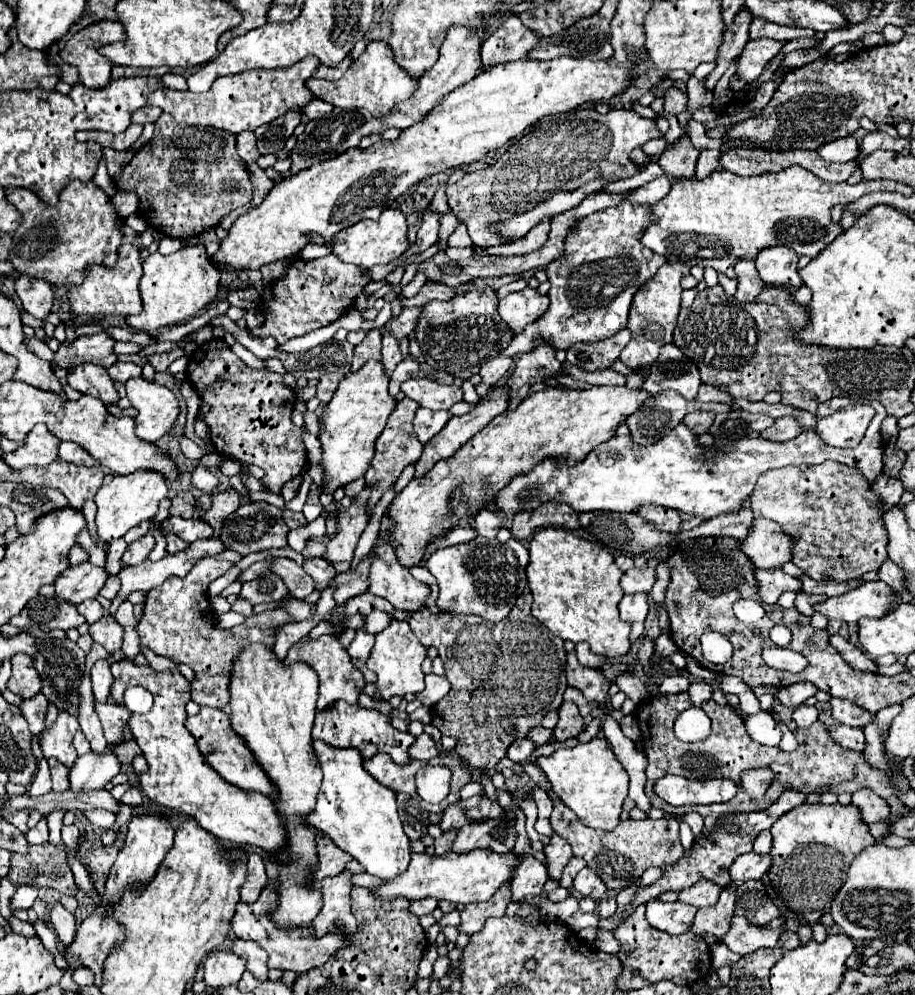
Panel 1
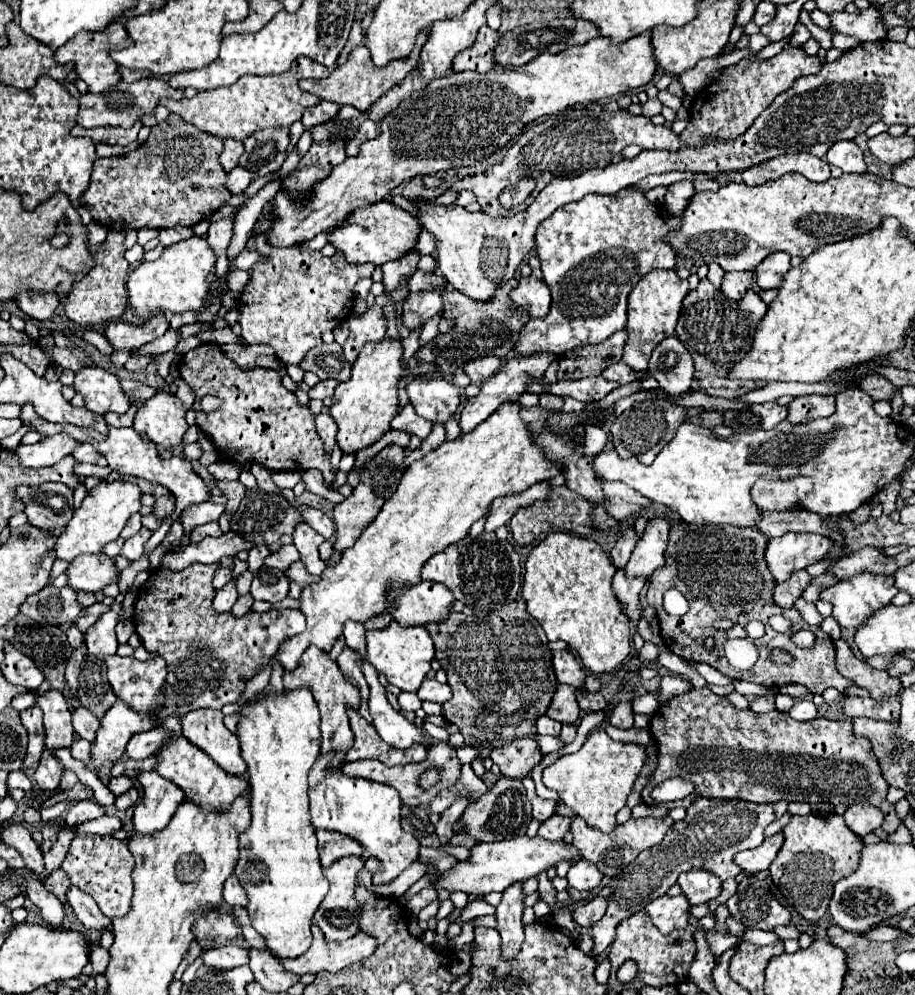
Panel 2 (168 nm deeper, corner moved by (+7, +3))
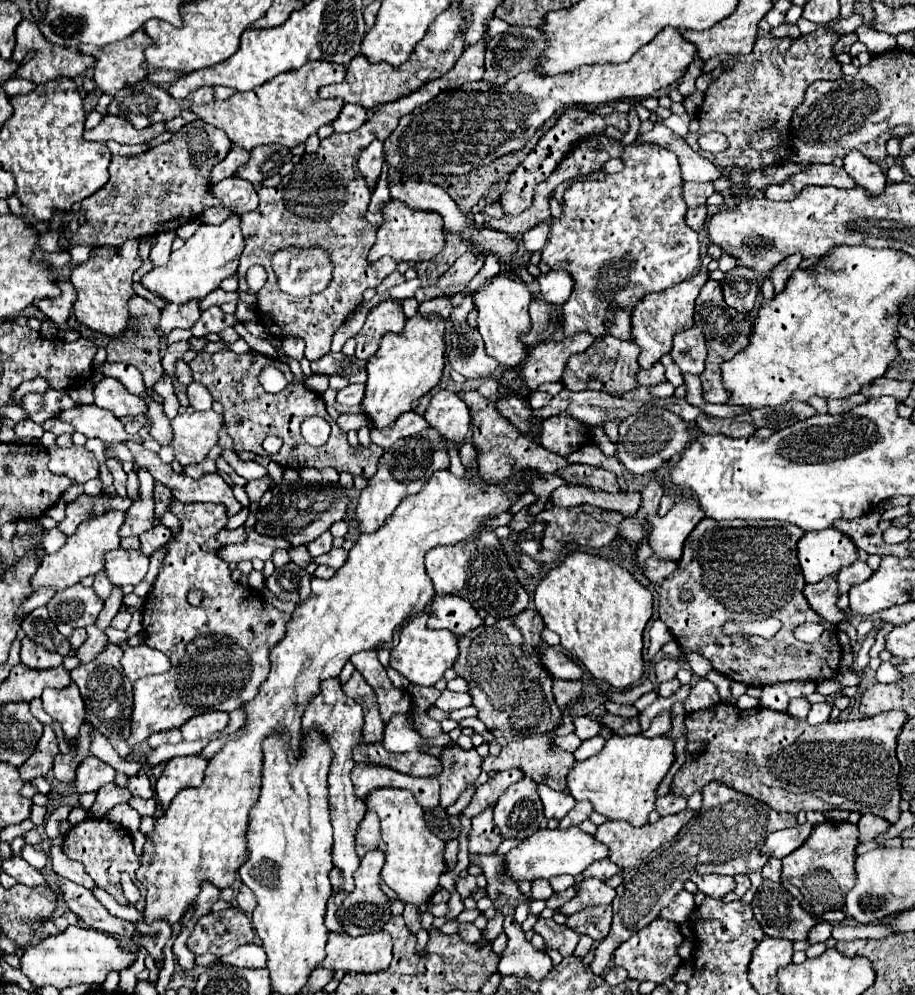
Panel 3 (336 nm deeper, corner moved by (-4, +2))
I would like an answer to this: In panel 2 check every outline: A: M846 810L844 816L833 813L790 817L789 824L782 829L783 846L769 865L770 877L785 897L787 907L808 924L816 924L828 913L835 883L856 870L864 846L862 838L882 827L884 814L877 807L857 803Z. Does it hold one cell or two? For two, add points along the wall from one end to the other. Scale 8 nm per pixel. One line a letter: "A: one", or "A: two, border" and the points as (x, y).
A: two, border (844, 816), (845, 823), (861, 838)

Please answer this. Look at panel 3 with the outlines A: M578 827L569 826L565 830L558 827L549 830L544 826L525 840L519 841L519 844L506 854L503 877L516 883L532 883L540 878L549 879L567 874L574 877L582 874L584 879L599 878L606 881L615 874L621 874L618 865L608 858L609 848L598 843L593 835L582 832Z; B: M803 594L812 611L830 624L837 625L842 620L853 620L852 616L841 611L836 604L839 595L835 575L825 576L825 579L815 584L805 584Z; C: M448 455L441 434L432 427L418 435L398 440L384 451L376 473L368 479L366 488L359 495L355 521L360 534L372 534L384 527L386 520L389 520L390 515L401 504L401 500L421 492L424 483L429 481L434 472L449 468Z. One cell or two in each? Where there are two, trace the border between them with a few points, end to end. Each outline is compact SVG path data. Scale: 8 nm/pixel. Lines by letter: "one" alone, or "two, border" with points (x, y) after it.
A: two, border (607, 857), (593, 861), (580, 873)
B: one
C: one

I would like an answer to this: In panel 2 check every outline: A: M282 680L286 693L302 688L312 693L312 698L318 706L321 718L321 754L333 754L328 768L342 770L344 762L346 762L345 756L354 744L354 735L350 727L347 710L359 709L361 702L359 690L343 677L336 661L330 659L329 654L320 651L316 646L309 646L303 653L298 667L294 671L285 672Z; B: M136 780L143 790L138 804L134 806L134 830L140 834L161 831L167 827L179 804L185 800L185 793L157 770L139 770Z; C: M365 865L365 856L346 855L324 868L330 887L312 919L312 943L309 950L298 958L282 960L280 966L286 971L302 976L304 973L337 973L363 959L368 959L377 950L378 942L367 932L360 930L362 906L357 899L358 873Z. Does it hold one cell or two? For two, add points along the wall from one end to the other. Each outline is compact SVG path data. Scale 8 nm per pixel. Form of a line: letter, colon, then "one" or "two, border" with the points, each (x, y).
A: one
B: one
C: two, border (312, 925), (315, 924), (323, 937), (328, 941), (340, 941), (359, 930)

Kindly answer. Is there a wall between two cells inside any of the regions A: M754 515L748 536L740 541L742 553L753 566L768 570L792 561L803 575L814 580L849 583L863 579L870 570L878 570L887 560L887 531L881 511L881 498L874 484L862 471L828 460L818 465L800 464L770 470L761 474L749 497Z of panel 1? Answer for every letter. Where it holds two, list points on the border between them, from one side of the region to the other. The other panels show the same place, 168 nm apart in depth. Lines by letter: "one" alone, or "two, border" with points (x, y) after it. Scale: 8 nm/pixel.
A: two, border (754, 519), (773, 519), (781, 527), (792, 541), (789, 549), (791, 560)

